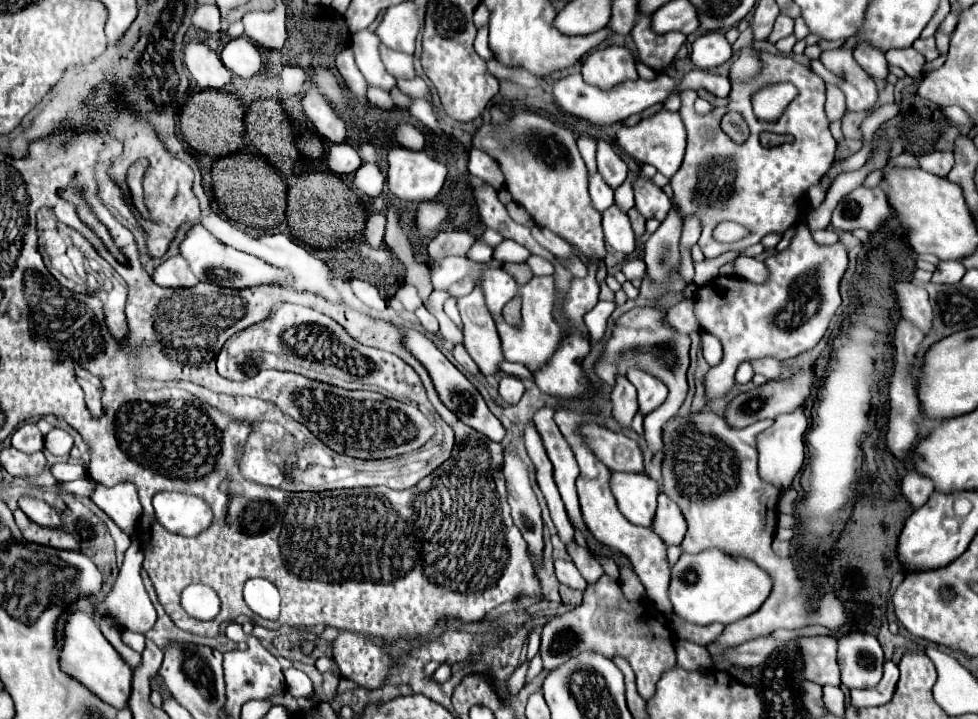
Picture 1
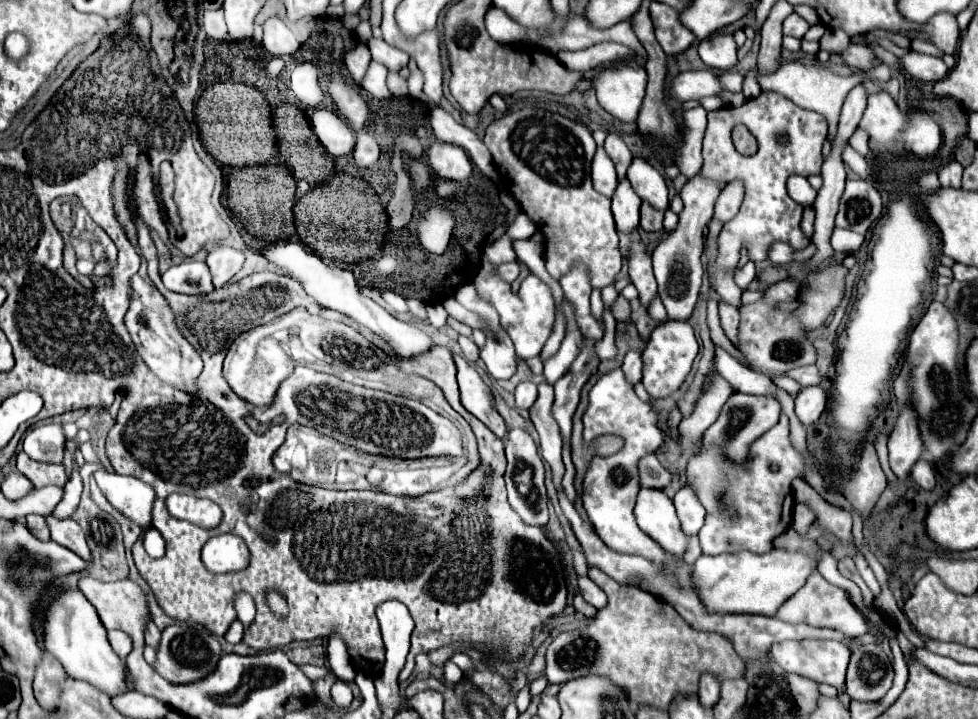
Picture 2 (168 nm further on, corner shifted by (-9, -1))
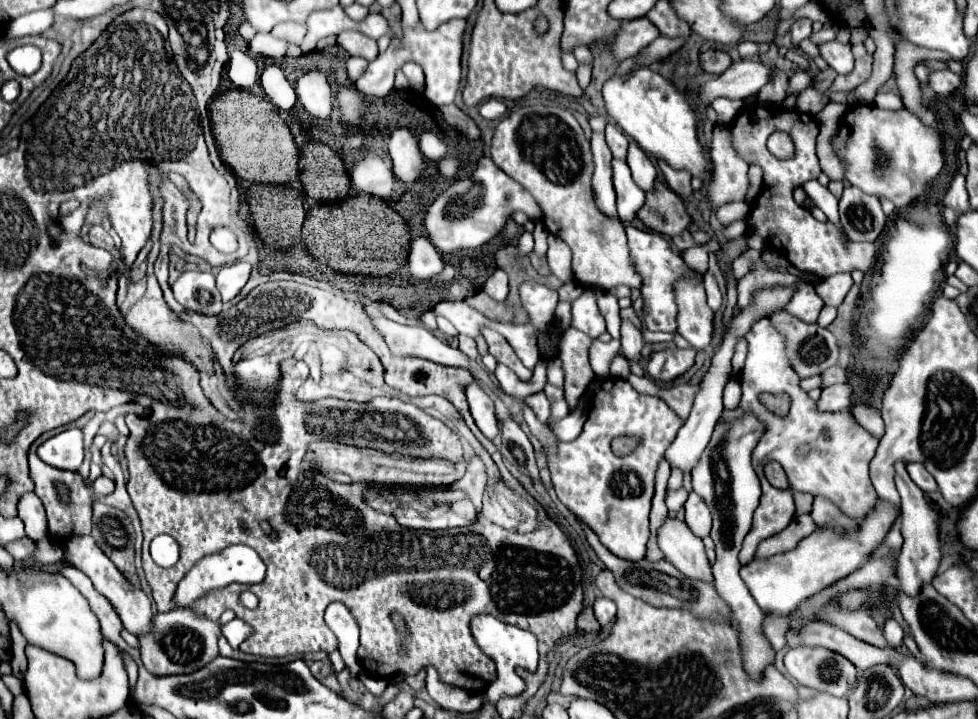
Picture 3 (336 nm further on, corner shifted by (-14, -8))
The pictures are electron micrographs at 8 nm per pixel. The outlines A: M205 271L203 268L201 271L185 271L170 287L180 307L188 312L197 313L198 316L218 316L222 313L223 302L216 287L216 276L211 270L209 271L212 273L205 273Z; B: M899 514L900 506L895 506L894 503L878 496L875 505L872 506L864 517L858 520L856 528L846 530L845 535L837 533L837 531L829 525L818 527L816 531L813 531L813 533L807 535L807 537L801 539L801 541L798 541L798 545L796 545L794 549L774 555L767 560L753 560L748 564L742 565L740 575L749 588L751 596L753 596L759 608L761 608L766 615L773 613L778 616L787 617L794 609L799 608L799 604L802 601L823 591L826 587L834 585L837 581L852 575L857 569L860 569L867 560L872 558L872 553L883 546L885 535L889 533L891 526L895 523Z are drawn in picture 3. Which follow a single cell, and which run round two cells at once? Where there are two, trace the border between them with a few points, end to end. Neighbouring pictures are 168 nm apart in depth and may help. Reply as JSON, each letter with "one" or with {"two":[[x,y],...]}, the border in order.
{"A":"one","B":"one"}

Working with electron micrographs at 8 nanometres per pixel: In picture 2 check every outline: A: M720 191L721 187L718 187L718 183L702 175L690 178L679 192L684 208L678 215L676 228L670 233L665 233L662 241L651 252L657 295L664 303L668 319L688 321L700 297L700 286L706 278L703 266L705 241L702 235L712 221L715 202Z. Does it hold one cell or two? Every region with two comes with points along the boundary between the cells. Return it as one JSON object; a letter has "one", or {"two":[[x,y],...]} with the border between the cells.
{"A":"one"}

